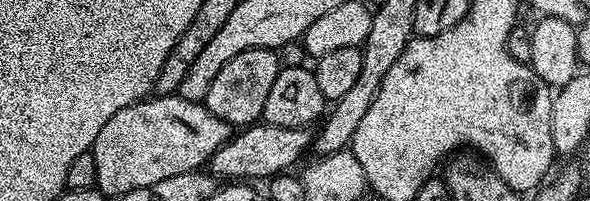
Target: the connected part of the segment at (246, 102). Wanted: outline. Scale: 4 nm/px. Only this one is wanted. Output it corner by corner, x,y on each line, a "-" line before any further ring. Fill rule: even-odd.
263,47
238,53
233,60
226,62
210,85
203,104
214,117
226,121
233,128
243,129
259,120
264,113
266,96
274,86
274,77
278,77
282,63
276,60
275,50

